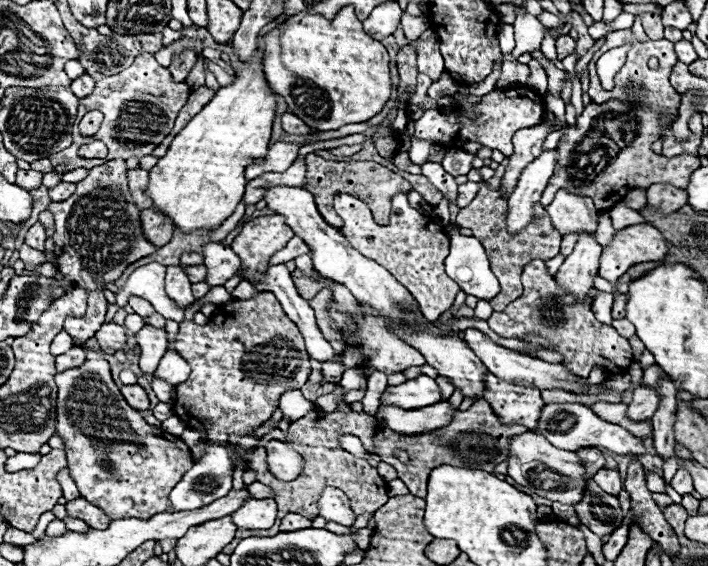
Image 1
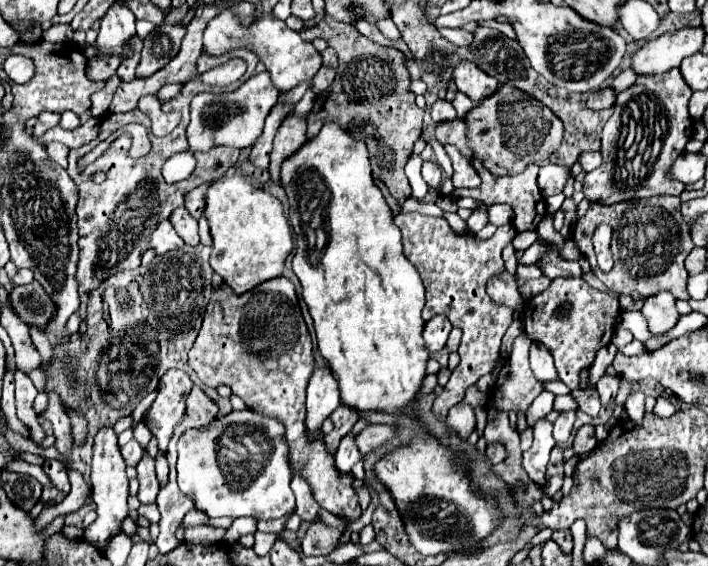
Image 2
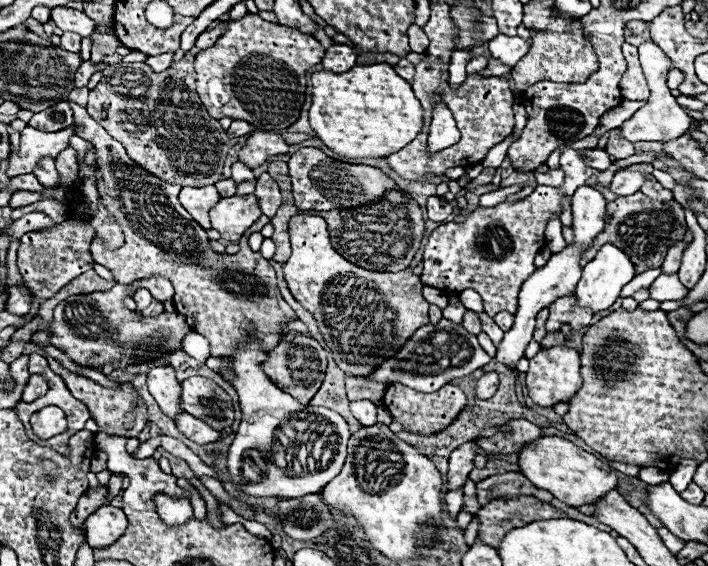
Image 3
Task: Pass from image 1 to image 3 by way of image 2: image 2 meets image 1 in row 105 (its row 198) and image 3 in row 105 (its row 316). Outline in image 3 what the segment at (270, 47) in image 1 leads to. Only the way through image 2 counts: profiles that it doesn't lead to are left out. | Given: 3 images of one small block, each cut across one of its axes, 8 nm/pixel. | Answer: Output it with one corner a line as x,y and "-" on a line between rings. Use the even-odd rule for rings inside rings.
354,66
344,74
312,74
310,124
318,138
336,154
348,158
386,158
400,152
422,132
424,110
410,82
402,80
392,66

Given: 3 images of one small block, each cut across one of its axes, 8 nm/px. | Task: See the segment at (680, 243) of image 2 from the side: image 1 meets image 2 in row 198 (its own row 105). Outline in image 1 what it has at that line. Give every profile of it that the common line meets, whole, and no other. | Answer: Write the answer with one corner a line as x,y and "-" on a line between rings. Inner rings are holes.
630,30
610,32
606,36
606,42
602,44
602,48
592,56
592,60
590,60
590,88
588,88
590,100
594,100
594,104
598,104
602,100
630,100
634,104
646,104
648,108
654,108
654,112
658,112
664,118
676,118
678,116
678,108
680,108
680,94
676,94
676,90
670,86
668,76
672,72
672,66
678,60
674,56
674,44
670,40
666,40
666,38
662,38
662,40
648,40
648,42
636,42
634,40
634,46
626,54
626,64
622,66
622,70
614,78
614,82
616,82
614,90
604,90
600,86
600,80
596,76
596,60
600,58
600,54
608,52
610,48
624,46
626,38
628,40
634,40
634,36
632,36
-
650,58
658,58
658,64
660,64
658,66
658,72
654,72
654,70
648,68
648,60

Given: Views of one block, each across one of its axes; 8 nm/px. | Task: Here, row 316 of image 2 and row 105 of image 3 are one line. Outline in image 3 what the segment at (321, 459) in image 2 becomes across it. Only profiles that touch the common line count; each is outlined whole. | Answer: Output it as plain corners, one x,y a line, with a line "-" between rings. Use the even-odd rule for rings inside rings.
246,14
240,20
230,20
226,34
212,48
196,54
196,90
216,120
246,120
258,130
284,130
300,118
306,72
320,64
322,56
324,48
314,36

